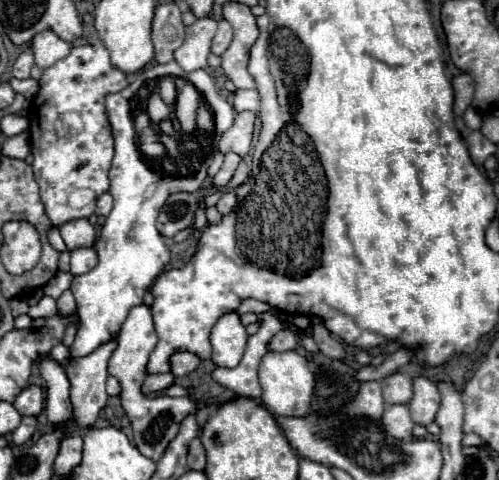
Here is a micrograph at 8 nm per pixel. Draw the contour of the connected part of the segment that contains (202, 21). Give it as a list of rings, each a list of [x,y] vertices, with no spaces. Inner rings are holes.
[[[198,18],[192,26],[186,28],[186,38],[182,46],[174,52],[174,62],[184,72],[194,70],[206,70],[208,68],[208,54],[212,46],[212,38],[216,32],[216,20],[214,18]]]

